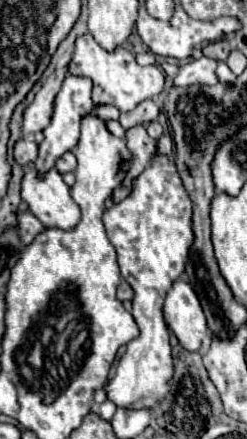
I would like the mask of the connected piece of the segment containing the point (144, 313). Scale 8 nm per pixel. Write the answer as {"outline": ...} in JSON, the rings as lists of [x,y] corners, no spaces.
{"outline":[[[153,156],[151,164],[135,180],[131,196],[125,198],[123,202],[115,204],[113,208],[105,210],[103,222],[107,228],[107,238],[111,240],[111,244],[117,250],[117,262],[121,268],[121,276],[135,290],[131,314],[139,326],[139,336],[127,344],[125,354],[119,358],[117,374],[105,384],[107,400],[111,400],[117,408],[125,408],[125,410],[155,408],[169,394],[171,380],[173,380],[173,356],[171,356],[171,344],[169,344],[169,328],[163,320],[163,300],[165,300],[167,290],[171,288],[171,282],[175,282],[175,278],[179,278],[185,270],[187,250],[189,250],[191,238],[193,238],[191,200],[187,198],[187,192],[183,190],[183,184],[181,184],[181,178],[175,170],[175,164],[169,158]]]}

